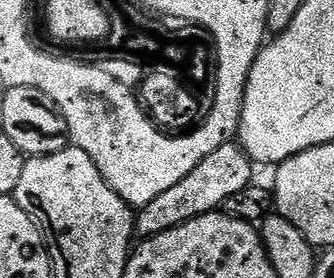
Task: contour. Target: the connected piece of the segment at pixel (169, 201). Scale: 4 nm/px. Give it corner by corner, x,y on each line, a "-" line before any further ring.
231,143
224,147
216,147
208,159
204,159
176,187
164,191
164,195
156,195
152,203
141,206
136,213
136,233
139,238
155,237
172,227
180,227
180,223
188,223
188,219
196,219
205,213
221,210
227,199
236,195
236,191
244,191
255,180
255,162
250,160
242,146

